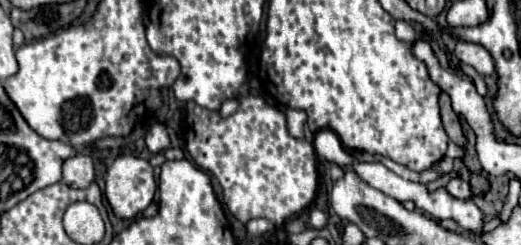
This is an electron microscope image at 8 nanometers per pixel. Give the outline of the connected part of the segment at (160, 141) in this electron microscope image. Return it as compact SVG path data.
M160 122L152 124L152 126L148 128L148 132L146 132L146 146L148 146L148 150L150 150L152 154L156 154L156 152L166 150L168 144L170 144L170 136L168 136L168 132L166 132L166 126L160 124Z

